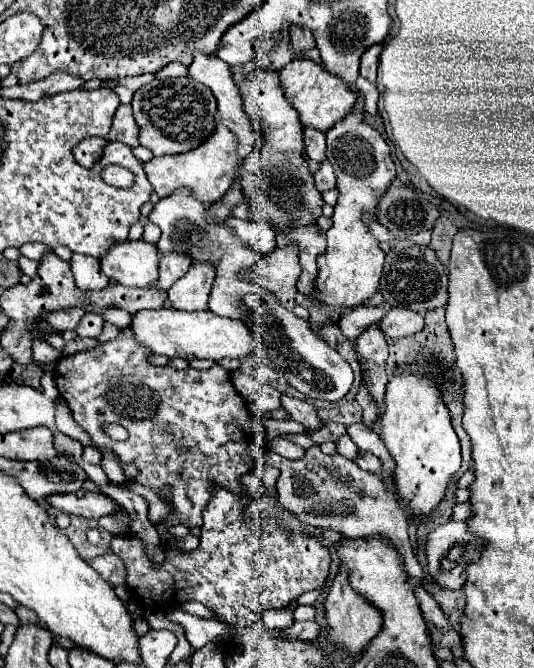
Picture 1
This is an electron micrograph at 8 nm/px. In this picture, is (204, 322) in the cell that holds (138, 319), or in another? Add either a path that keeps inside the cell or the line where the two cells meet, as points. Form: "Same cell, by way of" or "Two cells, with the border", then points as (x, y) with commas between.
Same cell, by way of (171, 321)

